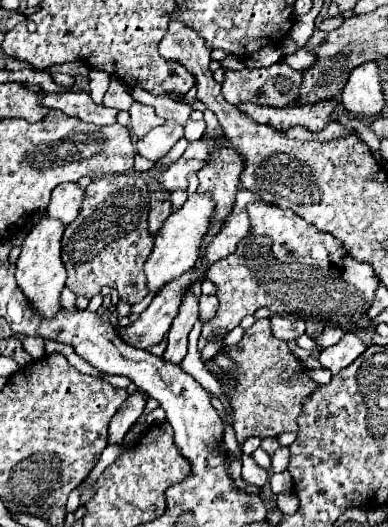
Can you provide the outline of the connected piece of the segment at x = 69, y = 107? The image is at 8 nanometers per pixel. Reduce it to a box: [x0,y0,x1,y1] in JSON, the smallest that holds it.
[42,92,118,126]

